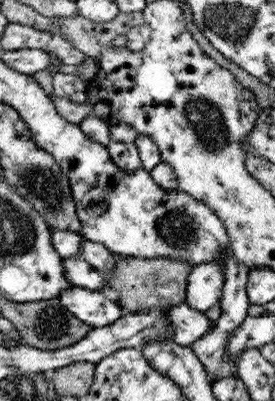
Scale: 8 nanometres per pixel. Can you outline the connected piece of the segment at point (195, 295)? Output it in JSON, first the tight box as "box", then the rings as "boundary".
{"box":[186,257,224,313],"boundary":[[[224,257],[204,265],[193,265],[188,276],[186,304],[206,313],[222,299],[224,290]]]}

